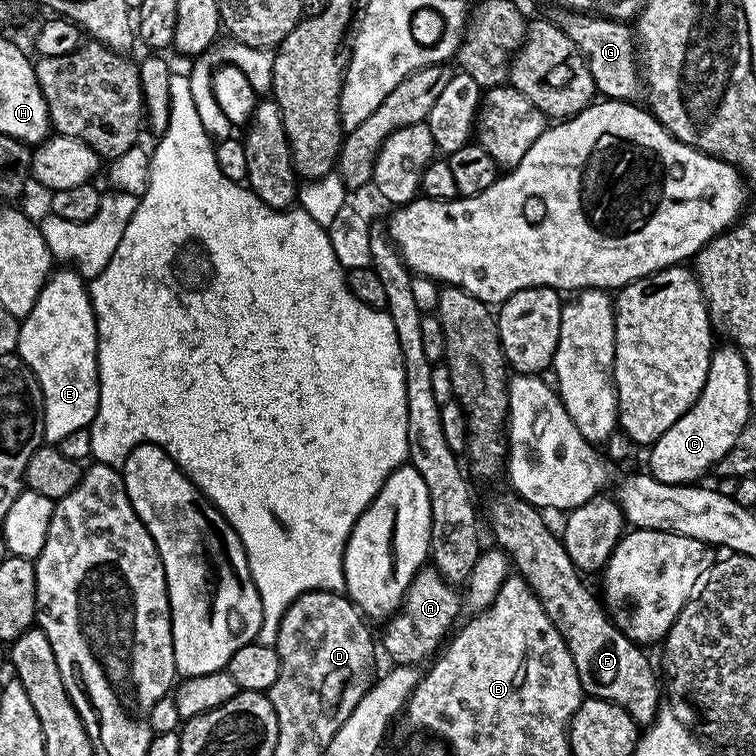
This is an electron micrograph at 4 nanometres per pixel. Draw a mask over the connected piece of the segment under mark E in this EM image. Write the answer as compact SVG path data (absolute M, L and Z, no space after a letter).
M75 270L53 271L38 294L38 302L34 302L34 310L30 310L30 314L26 314L19 321L19 325L16 352L40 383L44 399L44 439L49 445L58 446L62 438L74 434L74 430L82 430L91 425L100 401L100 367L96 357L98 350L96 315L92 309L92 299L88 297L88 284L84 277Z

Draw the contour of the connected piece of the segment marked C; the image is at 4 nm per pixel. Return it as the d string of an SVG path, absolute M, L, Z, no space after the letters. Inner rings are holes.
M717 347L713 351L706 386L702 386L702 394L698 394L694 406L651 445L647 467L658 482L690 484L699 481L699 476L706 475L711 468L713 471L722 457L737 447L737 436L750 422L748 415L754 412L754 406L750 402L748 367L739 348L724 347L728 348Z

